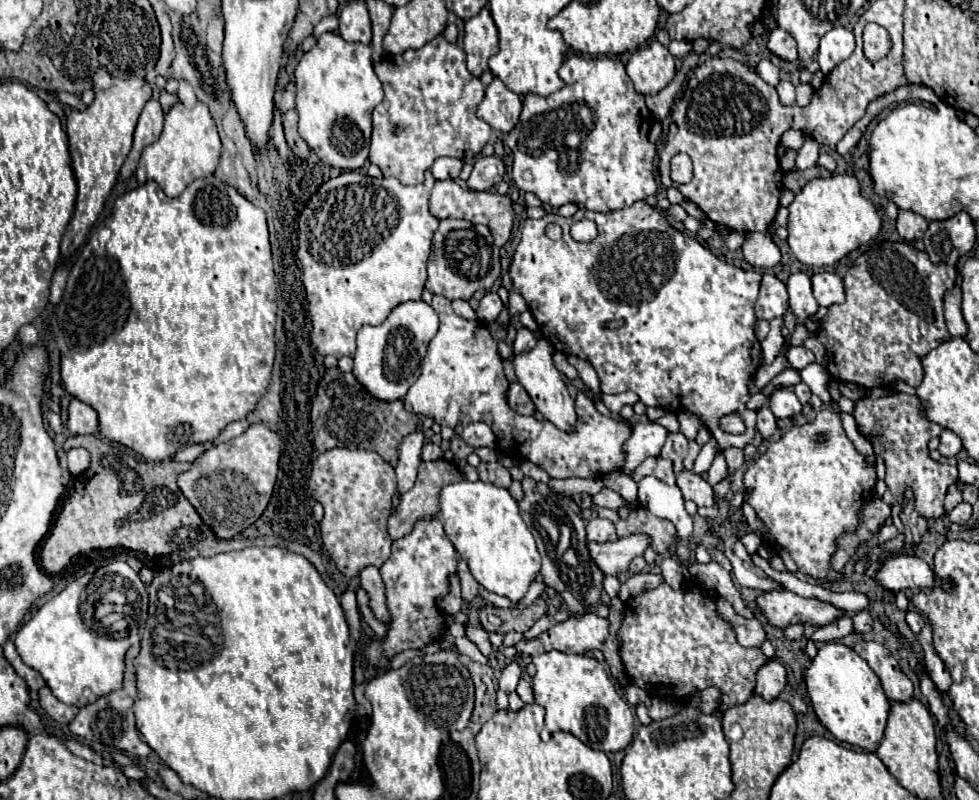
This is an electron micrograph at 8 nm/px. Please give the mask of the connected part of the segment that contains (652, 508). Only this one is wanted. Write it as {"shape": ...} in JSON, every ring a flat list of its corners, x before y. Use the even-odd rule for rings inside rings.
{"shape":[[641,478,639,486,639,502,653,514,665,514,677,528,677,534,693,532,693,518,687,514,683,506,681,490,675,490,667,484,661,484,657,478]]}

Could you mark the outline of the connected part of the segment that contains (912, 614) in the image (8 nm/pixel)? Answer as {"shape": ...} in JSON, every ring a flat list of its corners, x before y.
{"shape":[[907,610,905,620,907,620,909,628,913,630,913,634,919,634,919,630,923,628,923,616,917,610]]}

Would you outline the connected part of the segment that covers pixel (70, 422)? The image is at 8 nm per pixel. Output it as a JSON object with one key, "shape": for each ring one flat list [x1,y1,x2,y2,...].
{"shape":[[73,398,67,408,65,426,71,434,93,434,99,428,99,418,97,418,97,412,89,404]]}

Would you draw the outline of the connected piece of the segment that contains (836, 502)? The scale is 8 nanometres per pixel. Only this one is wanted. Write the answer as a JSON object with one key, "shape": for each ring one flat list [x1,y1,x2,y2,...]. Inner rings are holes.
{"shape":[[821,410,813,422,791,428,777,442,773,442,763,456,753,460,745,474,745,488,749,492,747,502,755,508,757,516,765,524,765,540,771,550,779,552,785,548,795,560,799,572,827,582,843,580,843,574,831,568,831,556,837,550,837,540,841,534,855,532,859,528,859,512,875,496,875,482,875,468,865,464,865,458,855,450,833,410],[817,434,825,434,827,440,817,442]]}

